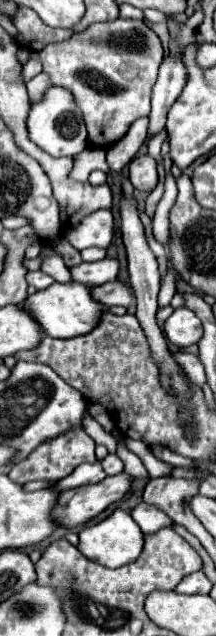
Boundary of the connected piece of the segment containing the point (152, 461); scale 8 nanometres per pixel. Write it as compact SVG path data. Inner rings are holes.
M128 438L126 448L128 448L128 450L132 450L136 456L140 456L140 460L142 460L144 468L148 470L150 478L158 478L158 476L170 476L170 470L174 470L174 466L172 466L172 464L158 460L158 458L152 454L152 450L150 450L150 448L148 448L144 442L138 442L138 440L134 442L134 440L130 440L130 438Z

